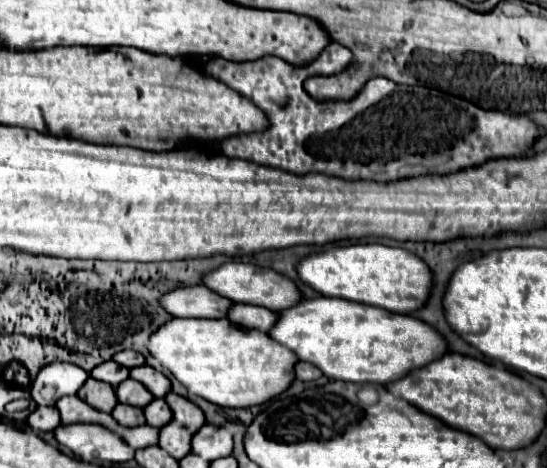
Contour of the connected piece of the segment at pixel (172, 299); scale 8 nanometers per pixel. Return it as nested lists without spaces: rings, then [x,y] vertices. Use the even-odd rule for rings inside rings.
[[[182,287],[164,293],[160,299],[162,309],[174,317],[226,317],[230,301],[206,291],[206,287]]]

